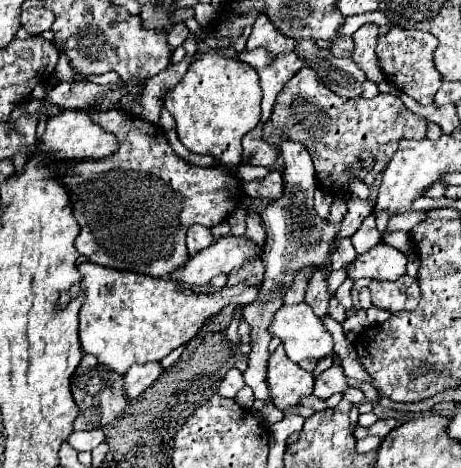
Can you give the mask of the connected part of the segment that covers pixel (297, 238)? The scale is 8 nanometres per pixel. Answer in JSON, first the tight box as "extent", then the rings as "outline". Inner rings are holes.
{"extent":[243,142,339,402],"outline":[[[285,142],[281,148],[281,154],[285,160],[283,196],[267,204],[265,210],[261,212],[261,218],[267,226],[267,246],[263,254],[265,280],[257,296],[257,302],[243,306],[243,320],[251,324],[251,336],[253,336],[249,368],[243,372],[243,378],[245,378],[245,384],[253,388],[255,398],[267,400],[267,402],[271,402],[271,394],[269,394],[267,380],[265,380],[267,358],[269,358],[267,346],[271,342],[267,326],[275,310],[279,310],[279,306],[283,304],[283,294],[293,284],[295,272],[299,272],[303,266],[323,266],[329,256],[329,246],[335,242],[335,234],[339,230],[339,226],[327,224],[313,210],[313,192],[317,188],[317,180],[315,180],[315,168],[313,168],[311,156],[307,154],[307,148],[301,146],[299,142]]]}

